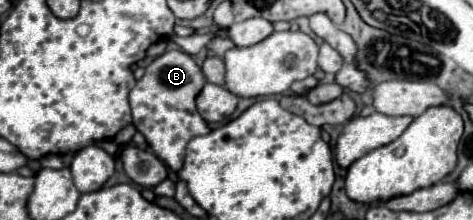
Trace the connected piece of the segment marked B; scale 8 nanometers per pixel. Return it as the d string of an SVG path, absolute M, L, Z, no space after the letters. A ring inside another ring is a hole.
M167 50L157 56L145 70L145 76L129 94L133 124L145 136L151 150L173 170L179 172L185 158L185 146L191 138L209 134L209 124L195 108L195 98L205 84L205 76L195 60L183 50Z

